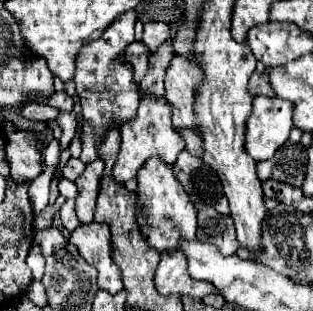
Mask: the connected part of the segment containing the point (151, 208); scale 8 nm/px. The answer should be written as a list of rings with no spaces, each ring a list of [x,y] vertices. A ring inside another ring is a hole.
[[[149,158],[145,166],[141,166],[137,174],[137,192],[141,198],[141,214],[139,222],[143,228],[143,234],[149,242],[149,246],[157,250],[167,250],[167,248],[177,248],[177,230],[185,234],[185,238],[195,238],[197,230],[197,210],[193,208],[187,192],[179,184],[179,180],[173,174],[173,168],[163,162],[161,158]],[[165,218],[173,218],[173,222],[165,222]]]

